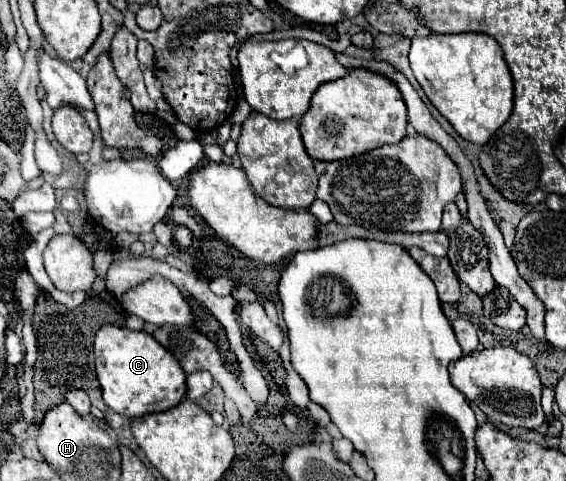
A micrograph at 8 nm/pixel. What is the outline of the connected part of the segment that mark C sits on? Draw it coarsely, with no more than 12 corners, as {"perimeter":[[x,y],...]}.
{"perimeter":[[96,332],[104,402],[126,418],[178,406],[180,362],[146,332]]}

